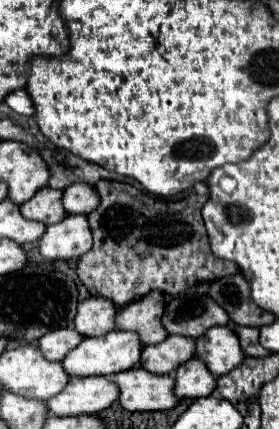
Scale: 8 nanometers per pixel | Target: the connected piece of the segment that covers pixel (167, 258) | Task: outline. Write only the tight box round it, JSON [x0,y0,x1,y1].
[78,182,238,306]

